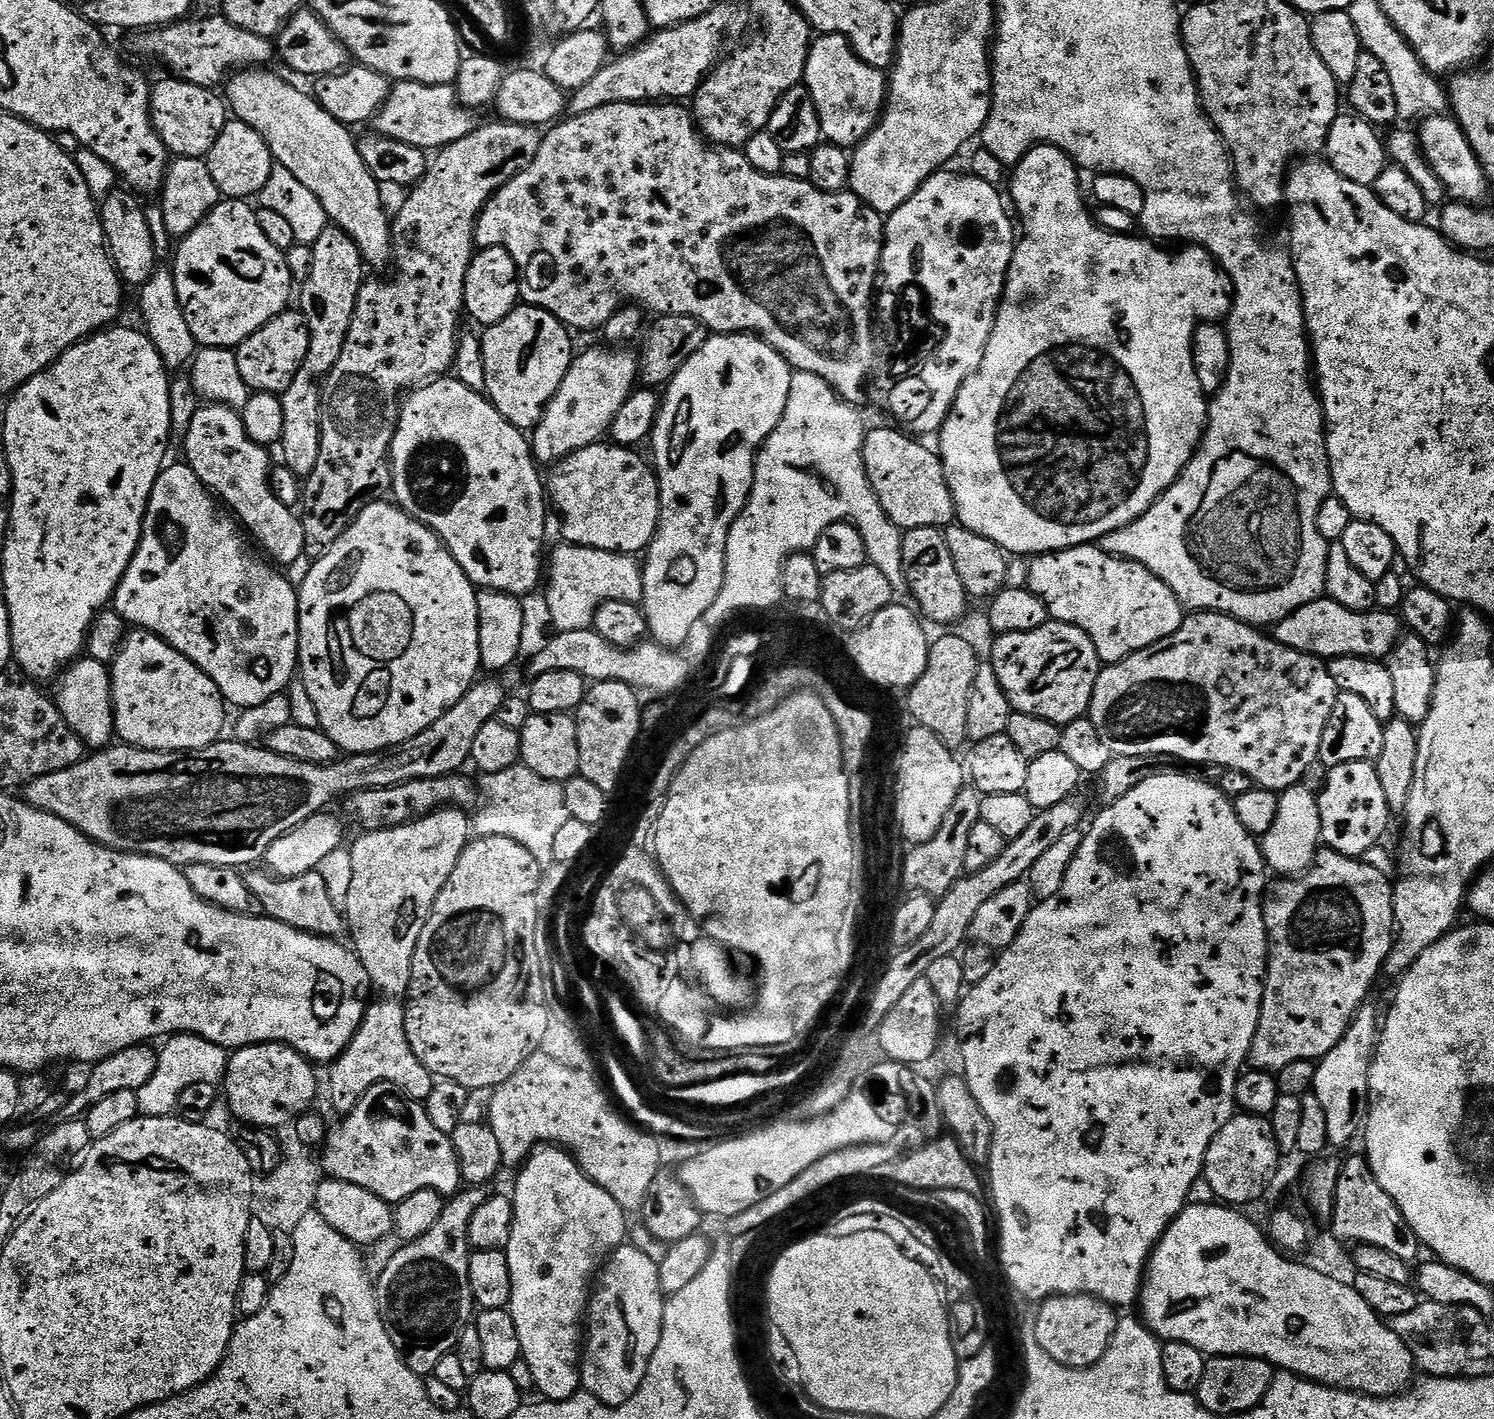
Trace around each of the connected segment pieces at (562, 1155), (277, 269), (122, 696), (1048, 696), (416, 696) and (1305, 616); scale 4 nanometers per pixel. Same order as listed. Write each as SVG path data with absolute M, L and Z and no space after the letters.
M559 1146L537 1147L524 1161L519 1172L516 1193L511 1193L510 1196L512 1233L506 1251L512 1297L507 1309L512 1313L514 1330L518 1332L520 1354L526 1366L530 1366L535 1391L541 1392L544 1400L569 1400L582 1388L581 1324L586 1316L590 1289L601 1265L625 1243L624 1235L628 1232L629 1217L624 1208L618 1206L618 1202L614 1202L614 1198L610 1198L610 1194L606 1194L602 1186L595 1184L571 1155Z
M221 199L220 203L216 205L215 210L211 212L190 235L183 237L175 249L174 257L176 256L176 261L170 265L170 271L174 278L178 302L182 306L182 314L186 314L186 326L190 326L190 334L194 334L197 345L235 349L237 345L241 344L249 335L289 307L288 295L292 292L294 277L291 270L288 269L285 253L278 246L274 246L274 242L270 242L270 238L266 238L266 234L262 230L262 226L256 217L257 209L255 207L251 208L248 204L251 203L249 203L247 199Z
M143 630L129 631L124 638L124 646L116 655L115 660L110 665L112 674L112 709L116 715L116 736L119 737L125 745L134 748L145 748L148 752L193 752L199 748L205 748L211 744L217 743L221 739L220 731L224 728L224 708L226 701L220 692L220 687L215 684L207 674L201 670L192 660L187 660L179 650L170 646L162 637L154 632Z
M1049 619L1047 624L1038 626L1036 630L999 634L995 639L990 663L994 674L998 674L998 682L1002 682L1002 690L1013 712L1034 714L1034 718L1046 718L1046 722L1061 726L1088 716L1102 665L1094 650L1094 642L1085 632L1078 630L1078 626Z
M380 500L374 501L373 504L366 505L365 508L353 518L352 525L309 566L308 573L304 576L304 581L299 581L298 584L298 595L300 597L300 658L298 661L298 680L304 683L304 692L308 695L308 700L312 703L312 708L316 711L317 718L320 719L320 721L318 721L320 731L327 734L328 737L333 740L341 753L383 752L386 748L394 748L396 745L417 736L422 730L426 730L434 722L438 722L438 718L442 718L442 714L446 714L446 710L450 710L456 705L458 698L465 696L468 689L472 687L474 681L477 679L478 673L481 671L480 651L478 650L477 591L477 585L473 584L470 577L462 570L460 563L453 558L450 550L440 541L439 536L437 536L431 528L427 528L422 522L415 520L409 512L404 511L403 508L397 506L395 503L389 502L389 504L383 504Z
M1321 598L1302 606L1274 625L1274 638L1282 646L1311 656L1365 656L1383 661L1402 635L1402 620L1395 611L1351 612L1338 602Z

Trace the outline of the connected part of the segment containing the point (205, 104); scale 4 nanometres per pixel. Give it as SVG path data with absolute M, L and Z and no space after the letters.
M183 78L160 80L151 85L152 124L156 132L164 139L169 153L176 156L207 157L214 146L218 134L228 125L230 108L225 97L212 88L203 88L200 84L191 84Z

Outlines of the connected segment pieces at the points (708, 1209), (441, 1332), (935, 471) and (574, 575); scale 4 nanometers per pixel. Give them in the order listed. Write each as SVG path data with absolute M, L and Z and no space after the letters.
M881 1059L864 1073L862 1086L853 1088L849 1096L825 1116L808 1121L783 1118L777 1124L768 1124L757 1132L724 1140L690 1157L681 1166L678 1171L680 1185L705 1217L727 1218L762 1202L773 1189L793 1182L808 1167L827 1155L860 1145L888 1146L900 1131L904 1131L906 1139L919 1141L920 1132L928 1132L938 1124L938 1107L933 1081L916 1072L919 1071L909 1065Z
M464 1186L455 1196L445 1203L442 1218L434 1222L434 1227L422 1238L409 1240L384 1264L380 1276L375 1281L376 1301L380 1307L380 1317L390 1334L390 1342L400 1352L400 1357L410 1370L421 1378L435 1373L438 1362L446 1358L446 1354L456 1351L458 1338L462 1338L462 1330L466 1330L474 1320L474 1301L470 1290L470 1245L468 1243L468 1227L470 1218L474 1218L478 1206L486 1202L490 1192L484 1186Z
M869 427L865 431L862 446L866 474L882 510L886 510L890 522L894 522L901 530L943 529L956 520L956 507L939 455L933 449L931 452L926 445L919 444L916 441L919 439L913 438L907 431L891 427Z
M560 542L556 549L551 549L550 563L546 568L546 588L548 584L548 616L552 619L556 632L569 632L592 628L596 612L607 600L640 604L644 598L644 569L635 555L610 550L587 548L581 544Z

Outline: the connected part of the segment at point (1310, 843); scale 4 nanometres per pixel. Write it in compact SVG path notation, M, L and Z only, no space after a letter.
M1297 786L1279 793L1277 816L1267 833L1262 836L1264 863L1272 868L1280 878L1295 878L1312 867L1316 853L1321 847L1320 815L1318 814L1318 796L1315 791Z

